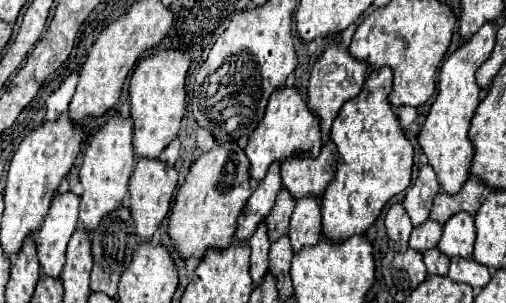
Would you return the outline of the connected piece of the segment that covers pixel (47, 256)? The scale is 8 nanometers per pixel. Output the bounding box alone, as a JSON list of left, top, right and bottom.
[34,192,78,278]

